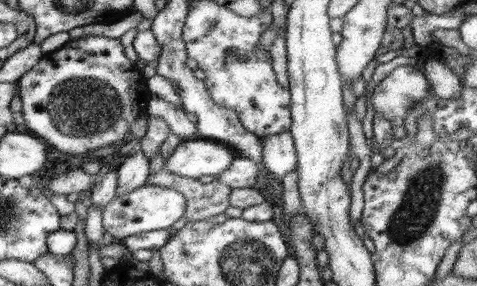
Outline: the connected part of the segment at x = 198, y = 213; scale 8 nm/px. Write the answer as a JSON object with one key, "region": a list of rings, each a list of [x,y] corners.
{"region":[[[163,169],[150,174],[148,183],[179,191],[188,201],[187,209],[184,211],[184,217],[188,222],[221,215],[230,206],[229,195],[232,189],[217,179],[203,184],[198,179],[181,177]]]}

